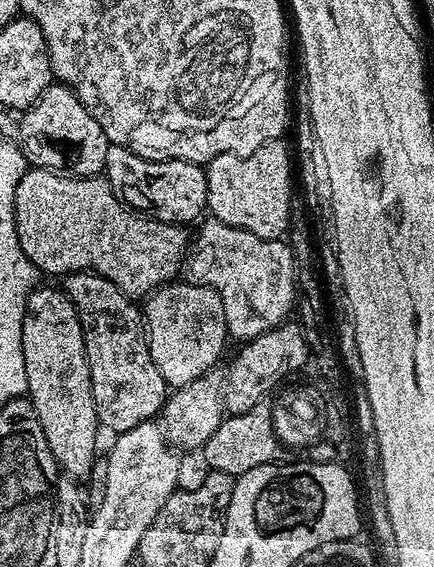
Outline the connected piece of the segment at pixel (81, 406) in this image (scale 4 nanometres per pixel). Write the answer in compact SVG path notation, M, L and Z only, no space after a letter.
M37 286L28 293L22 322L22 358L26 362L28 379L27 399L32 402L38 422L46 434L50 454L56 459L56 467L65 477L86 478L91 474L93 460L98 455L96 449L96 428L101 427L96 416L96 407L92 397L90 366L86 358L84 335L78 314L70 302L67 292L56 288Z

